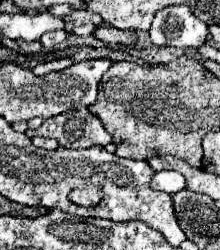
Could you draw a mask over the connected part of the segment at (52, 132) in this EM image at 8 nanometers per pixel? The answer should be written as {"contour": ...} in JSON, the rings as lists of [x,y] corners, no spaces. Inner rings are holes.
{"contour":[[[88,108],[68,110],[56,118],[48,118],[38,130],[28,130],[26,134],[30,138],[54,138],[64,148],[90,148],[96,144],[106,146],[112,142],[112,134],[106,132],[102,122],[90,114]]]}

